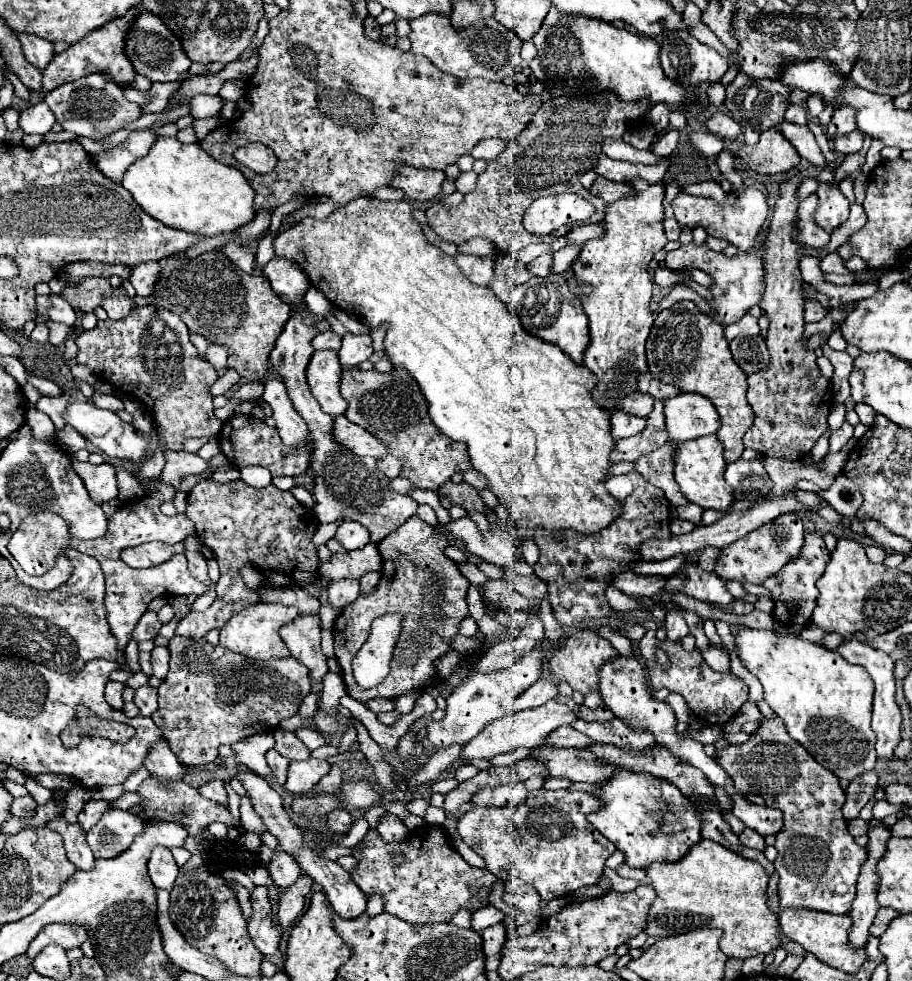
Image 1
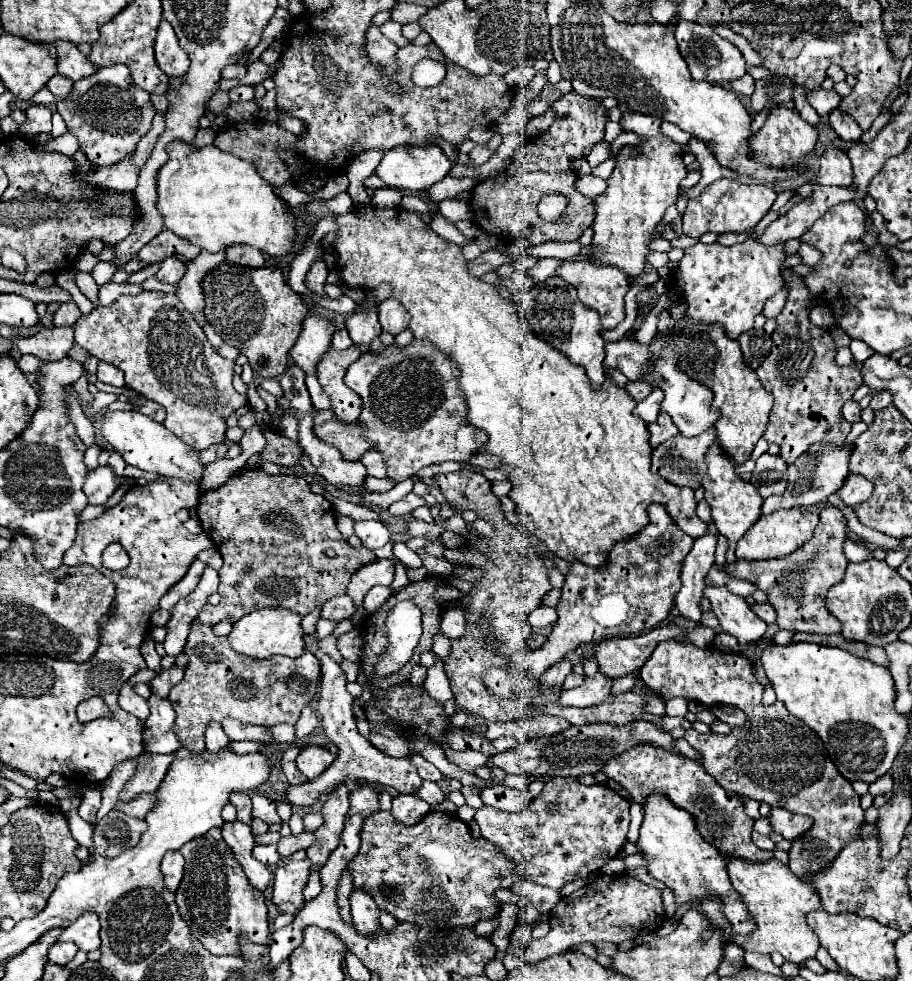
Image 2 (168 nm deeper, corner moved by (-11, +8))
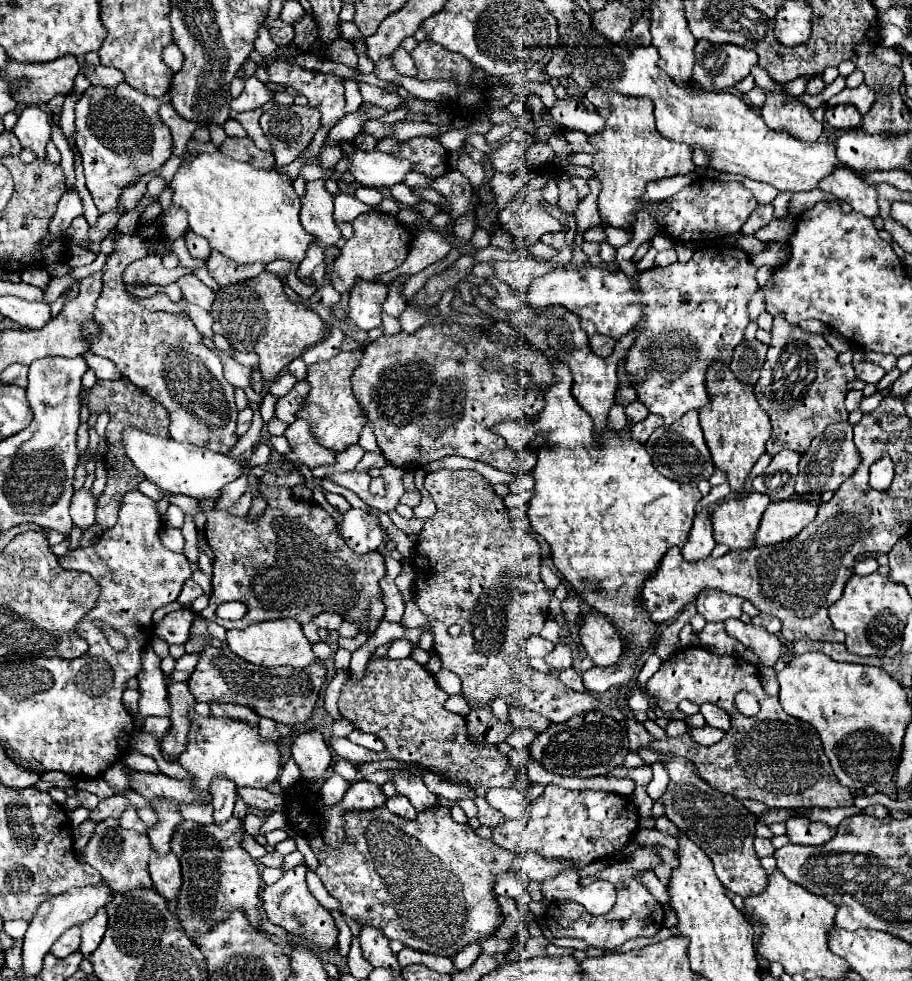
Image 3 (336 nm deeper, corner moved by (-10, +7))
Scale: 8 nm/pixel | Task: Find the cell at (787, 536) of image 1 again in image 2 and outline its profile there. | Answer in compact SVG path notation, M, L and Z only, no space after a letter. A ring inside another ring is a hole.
M784 509L784 511L774 511L770 515L760 515L760 519L754 523L752 529L746 531L746 535L740 539L736 557L738 559L774 559L788 555L800 543L808 541L812 537L814 527L818 525L818 513L812 513L808 509Z

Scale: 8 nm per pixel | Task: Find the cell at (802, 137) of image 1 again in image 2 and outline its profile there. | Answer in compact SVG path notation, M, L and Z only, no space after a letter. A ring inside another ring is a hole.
M826 149L820 157L820 171L812 179L816 185L834 185L834 187L854 187L854 173L852 163L846 151L840 149Z

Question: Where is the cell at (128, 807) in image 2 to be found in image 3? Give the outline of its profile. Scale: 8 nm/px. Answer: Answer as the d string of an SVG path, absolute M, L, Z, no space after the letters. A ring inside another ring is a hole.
M111 796L111 798L105 798L105 800L101 800L101 802L97 804L95 810L91 810L91 820L101 822L101 820L105 820L105 818L109 818L109 816L119 818L119 816L127 810L129 804L131 804L131 802L129 802L127 796Z

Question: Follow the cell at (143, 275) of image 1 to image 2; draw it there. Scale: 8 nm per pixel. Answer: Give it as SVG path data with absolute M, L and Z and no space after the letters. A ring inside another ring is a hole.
M168 257L168 259L162 261L162 267L156 273L156 279L160 279L162 283L168 283L168 285L176 287L180 283L180 279L184 277L184 273L186 273L186 265L180 263L174 257Z

